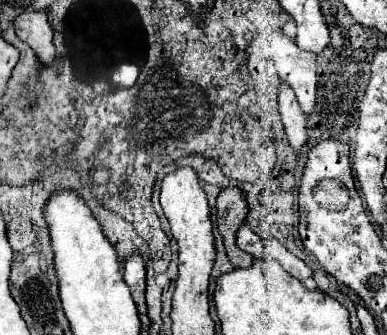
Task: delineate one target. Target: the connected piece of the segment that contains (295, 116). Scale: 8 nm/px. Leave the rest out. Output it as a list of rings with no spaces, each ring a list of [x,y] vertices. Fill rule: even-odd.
[[[281,81],[279,85],[279,113],[281,113],[281,121],[285,125],[285,133],[289,137],[291,147],[301,153],[305,147],[305,113],[301,111],[297,97],[291,89],[291,85],[287,85],[285,81]]]

